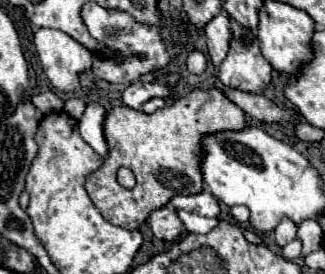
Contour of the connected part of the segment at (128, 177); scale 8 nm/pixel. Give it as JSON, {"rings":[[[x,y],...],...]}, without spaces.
{"rings":[[[122,167],[118,170],[117,180],[120,185],[127,189],[132,189],[136,184],[136,180],[132,171],[129,168],[125,167]]]}

